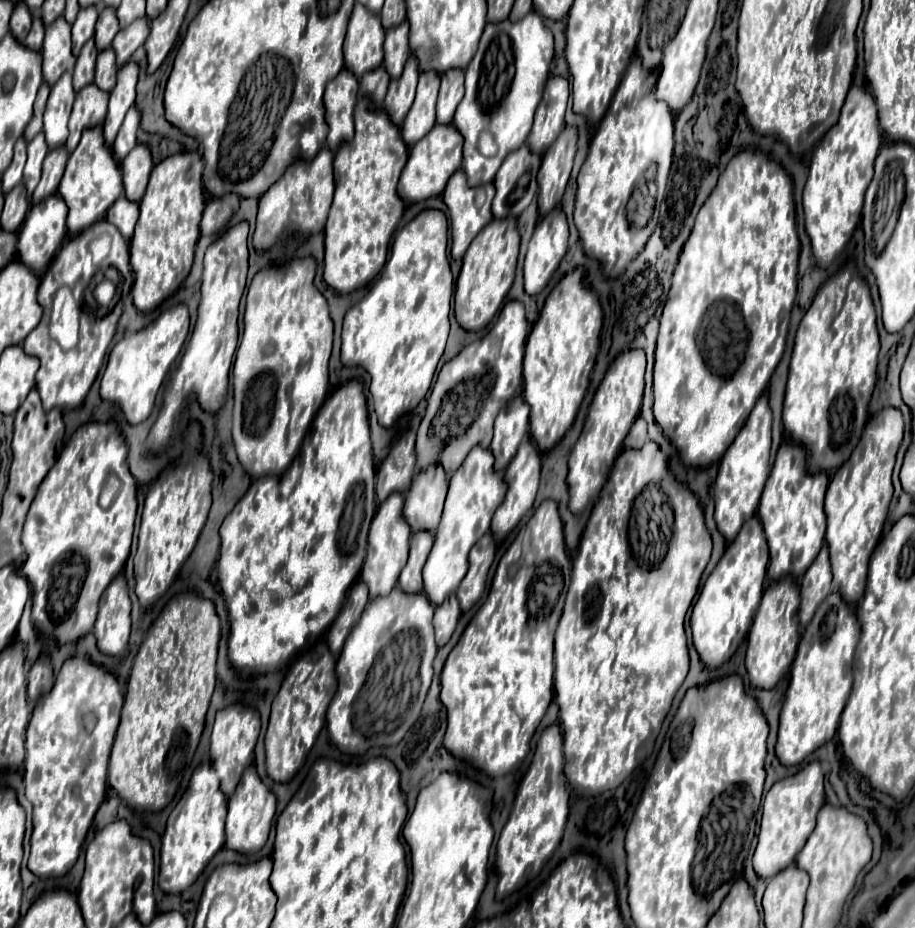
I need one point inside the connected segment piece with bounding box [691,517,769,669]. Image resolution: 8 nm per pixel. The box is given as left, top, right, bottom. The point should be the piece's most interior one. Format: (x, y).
(721, 618)

